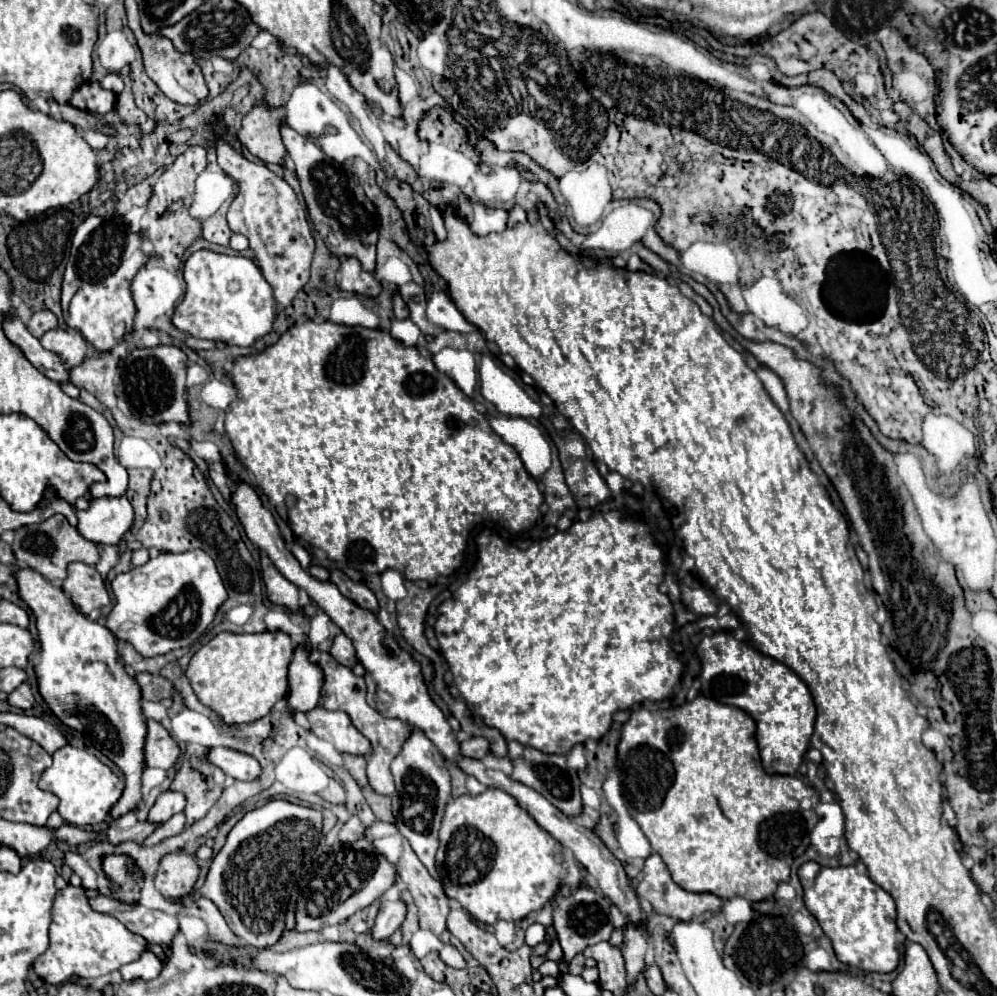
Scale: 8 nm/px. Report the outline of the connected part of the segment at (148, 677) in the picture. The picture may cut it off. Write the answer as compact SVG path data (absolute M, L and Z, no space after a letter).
M137 673L135 675L143 699L147 701L163 701L163 699L171 699L175 695L175 687L169 679L161 677L161 675L153 675L153 673Z

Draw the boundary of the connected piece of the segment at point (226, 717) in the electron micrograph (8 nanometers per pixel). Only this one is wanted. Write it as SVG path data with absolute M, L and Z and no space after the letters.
M223 631L191 657L187 677L199 701L211 707L227 725L251 723L265 717L271 707L287 695L287 667L293 649L291 637L283 631L263 631L253 635Z

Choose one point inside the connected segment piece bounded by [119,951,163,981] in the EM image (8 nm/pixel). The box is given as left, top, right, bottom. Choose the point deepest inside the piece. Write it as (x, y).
(149, 966)

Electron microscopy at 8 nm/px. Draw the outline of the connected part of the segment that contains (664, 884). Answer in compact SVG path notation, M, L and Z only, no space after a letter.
M651 853L645 861L645 867L643 867L643 879L637 887L639 895L643 899L647 899L651 905L653 905L653 911L655 913L665 913L665 915L671 915L675 919L691 919L693 915L697 913L703 913L703 911L717 911L721 909L721 899L713 893L691 893L691 891L685 891L683 887L679 887L673 879L671 879L671 873L667 869L667 865L663 863L663 859L657 855L657 853Z

